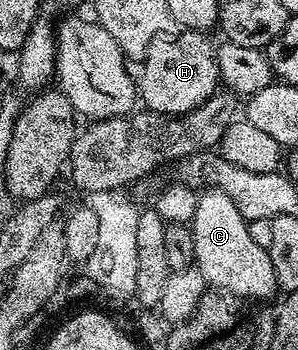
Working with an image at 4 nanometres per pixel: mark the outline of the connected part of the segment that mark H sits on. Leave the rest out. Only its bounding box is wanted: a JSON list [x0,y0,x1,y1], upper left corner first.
[138,30,221,116]

